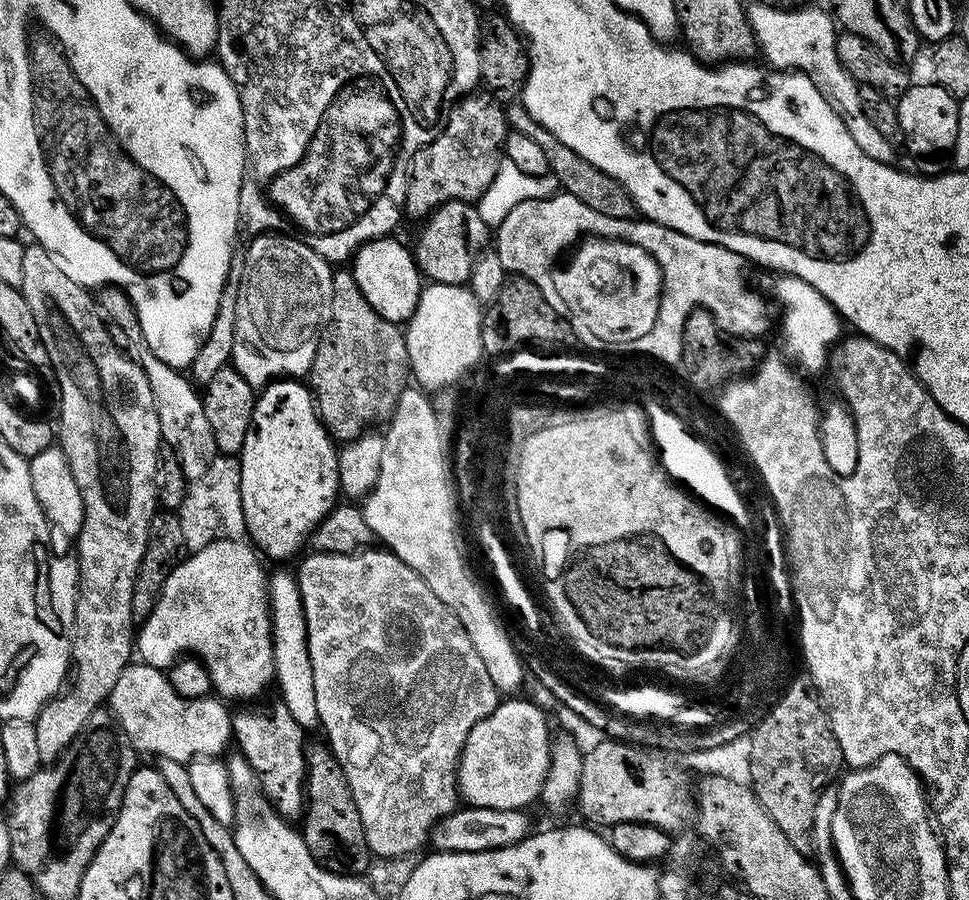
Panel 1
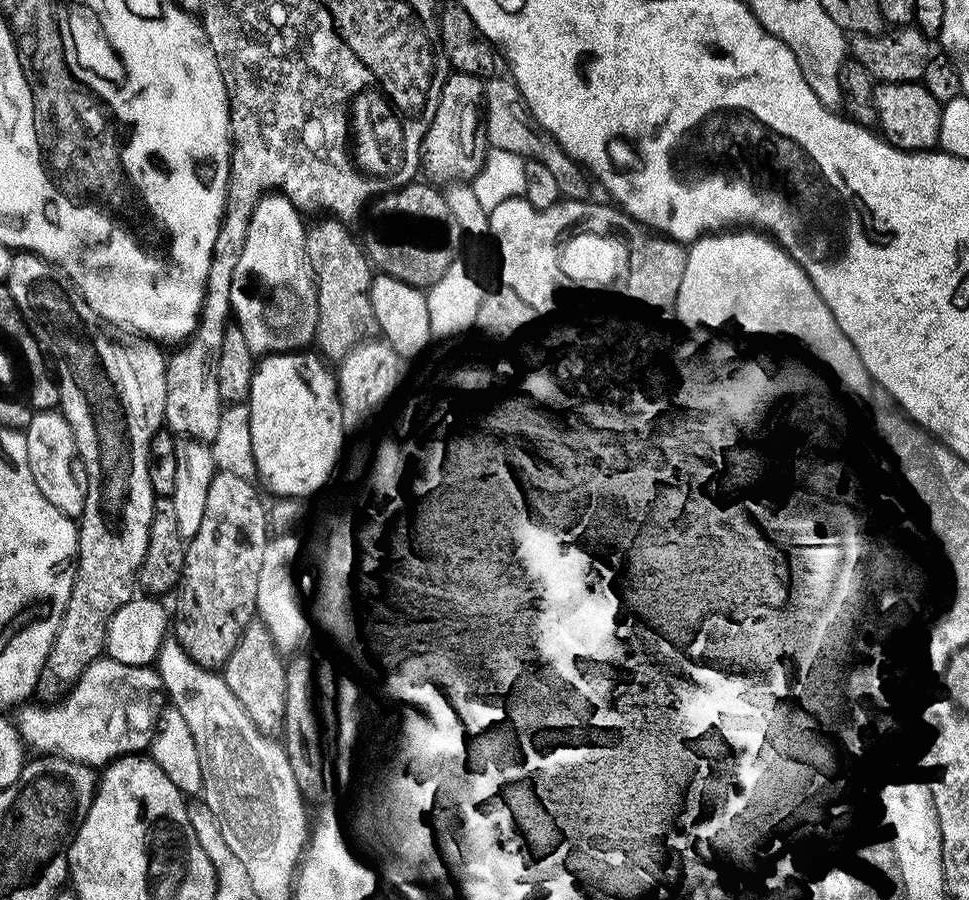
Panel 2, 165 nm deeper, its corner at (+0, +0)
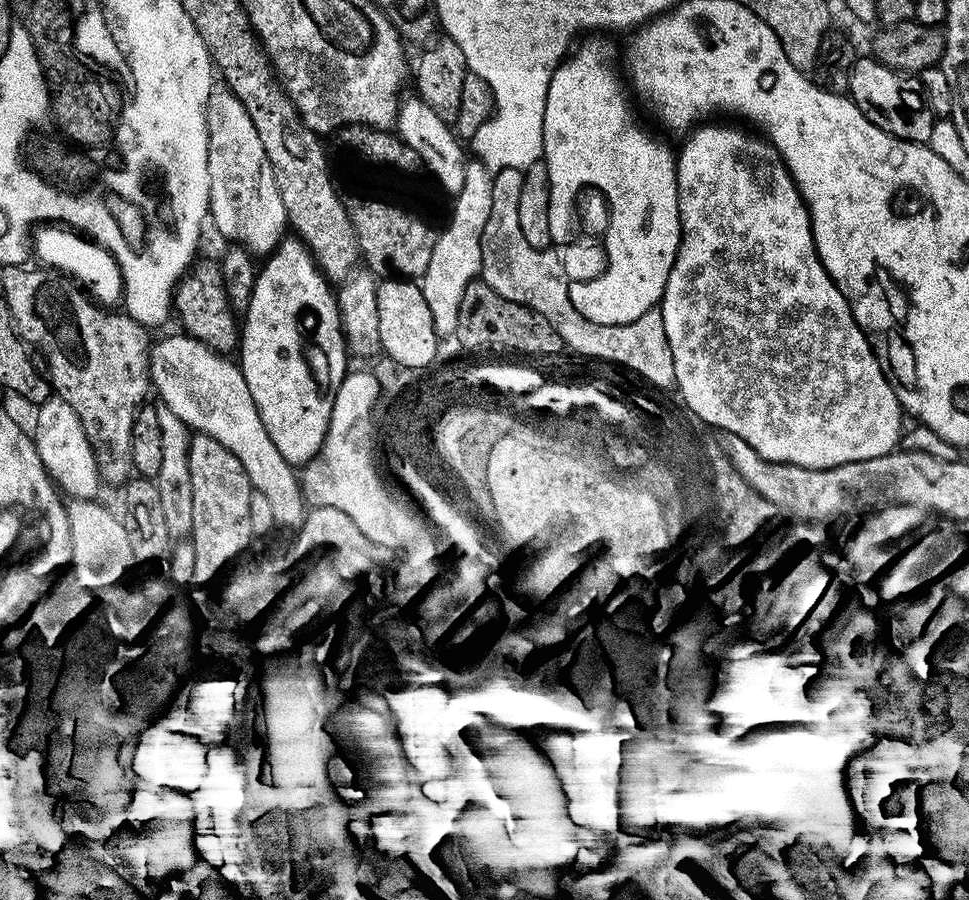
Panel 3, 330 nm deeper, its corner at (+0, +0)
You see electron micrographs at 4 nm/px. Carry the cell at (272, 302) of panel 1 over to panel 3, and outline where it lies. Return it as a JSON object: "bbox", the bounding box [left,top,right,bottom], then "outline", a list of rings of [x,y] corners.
{"bbox":[206,86,289,257],"outline":[[[227,86],[213,87],[206,110],[208,127],[208,211],[213,224],[228,242],[235,242],[257,257],[267,257],[285,239],[289,227],[274,170],[266,158],[254,122]]]}

